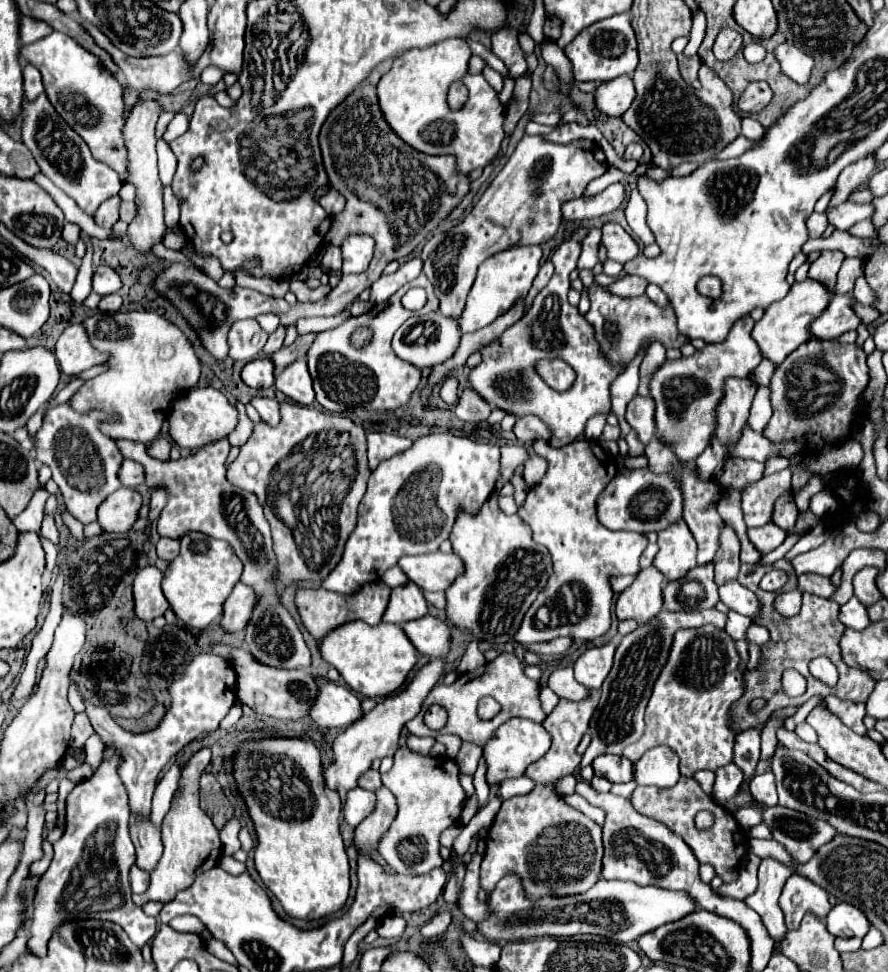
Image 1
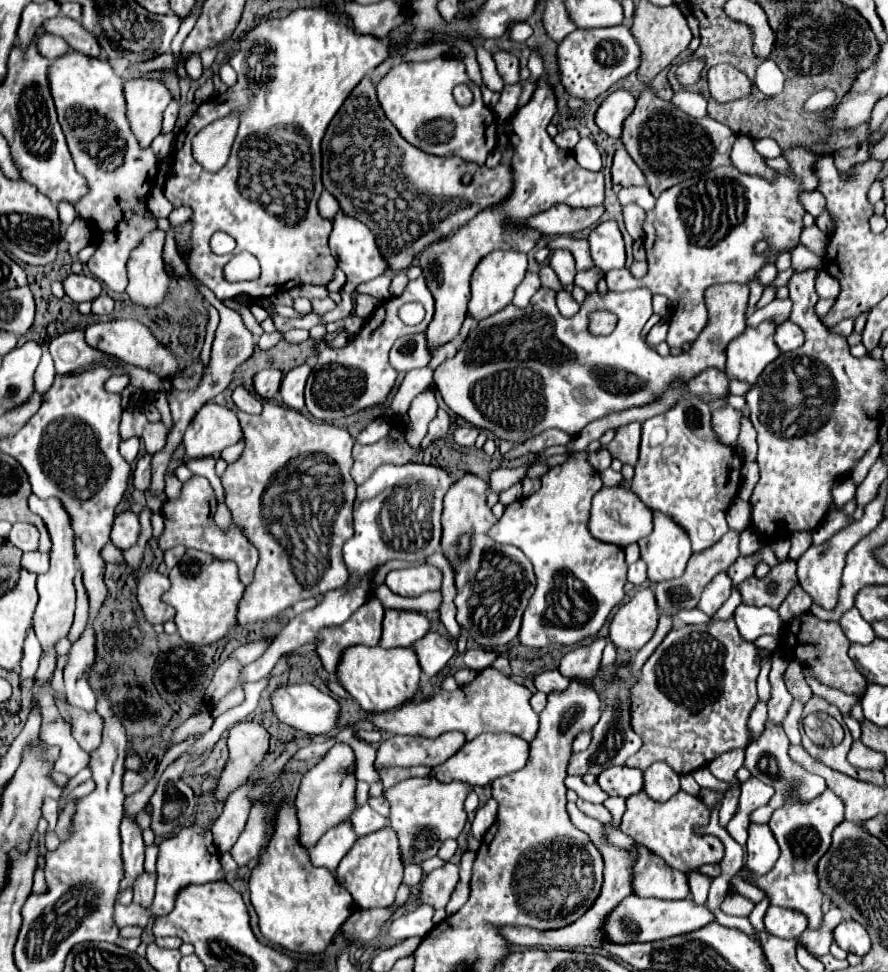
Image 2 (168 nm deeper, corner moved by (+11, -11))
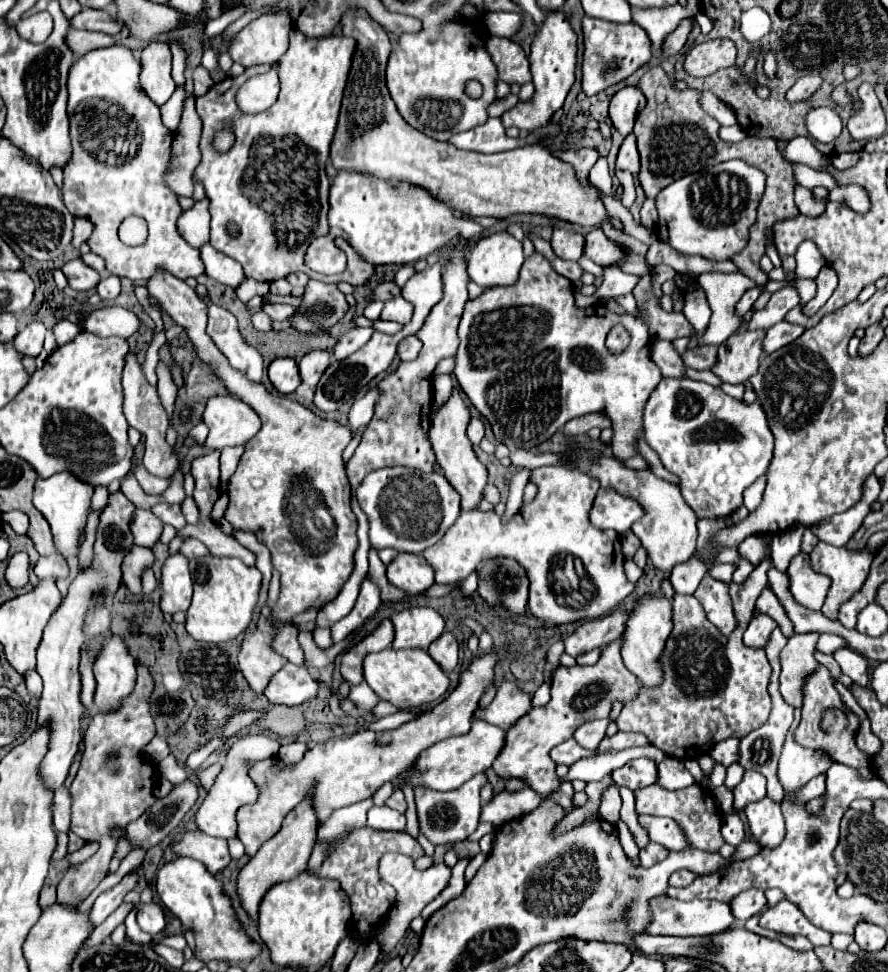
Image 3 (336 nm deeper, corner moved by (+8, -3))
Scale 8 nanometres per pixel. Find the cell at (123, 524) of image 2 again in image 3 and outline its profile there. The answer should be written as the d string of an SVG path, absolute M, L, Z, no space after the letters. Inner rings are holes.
M136 510L132 516L132 536L138 546L152 546L162 532L162 522L150 510Z

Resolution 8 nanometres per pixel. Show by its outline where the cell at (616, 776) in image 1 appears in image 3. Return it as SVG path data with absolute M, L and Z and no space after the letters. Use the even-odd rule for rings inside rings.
M638 758L638 760L630 760L628 764L624 764L622 768L614 770L612 780L616 786L650 786L656 782L656 762L648 760L648 758Z

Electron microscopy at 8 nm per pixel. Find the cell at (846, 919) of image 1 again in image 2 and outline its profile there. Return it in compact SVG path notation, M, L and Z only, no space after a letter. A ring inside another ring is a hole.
M845 920L835 928L835 942L849 954L865 956L871 950L871 938L867 930L855 920Z

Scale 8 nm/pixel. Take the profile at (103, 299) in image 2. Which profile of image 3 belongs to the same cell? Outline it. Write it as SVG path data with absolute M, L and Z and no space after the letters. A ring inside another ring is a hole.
M108 276L108 278L100 280L100 284L96 286L96 292L100 294L102 300L114 300L120 294L120 278Z

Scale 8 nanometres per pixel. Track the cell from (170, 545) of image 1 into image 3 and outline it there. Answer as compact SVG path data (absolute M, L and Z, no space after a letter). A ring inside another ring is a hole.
M188 538L188 540L184 540L178 552L184 554L186 558L198 558L198 556L206 556L206 554L208 554L206 546L204 546L200 540L196 540L196 538Z

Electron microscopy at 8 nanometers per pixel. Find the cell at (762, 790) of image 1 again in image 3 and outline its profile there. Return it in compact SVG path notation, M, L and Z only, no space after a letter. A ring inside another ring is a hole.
M746 770L742 782L734 788L734 808L742 812L748 804L766 796L766 780L756 770Z

